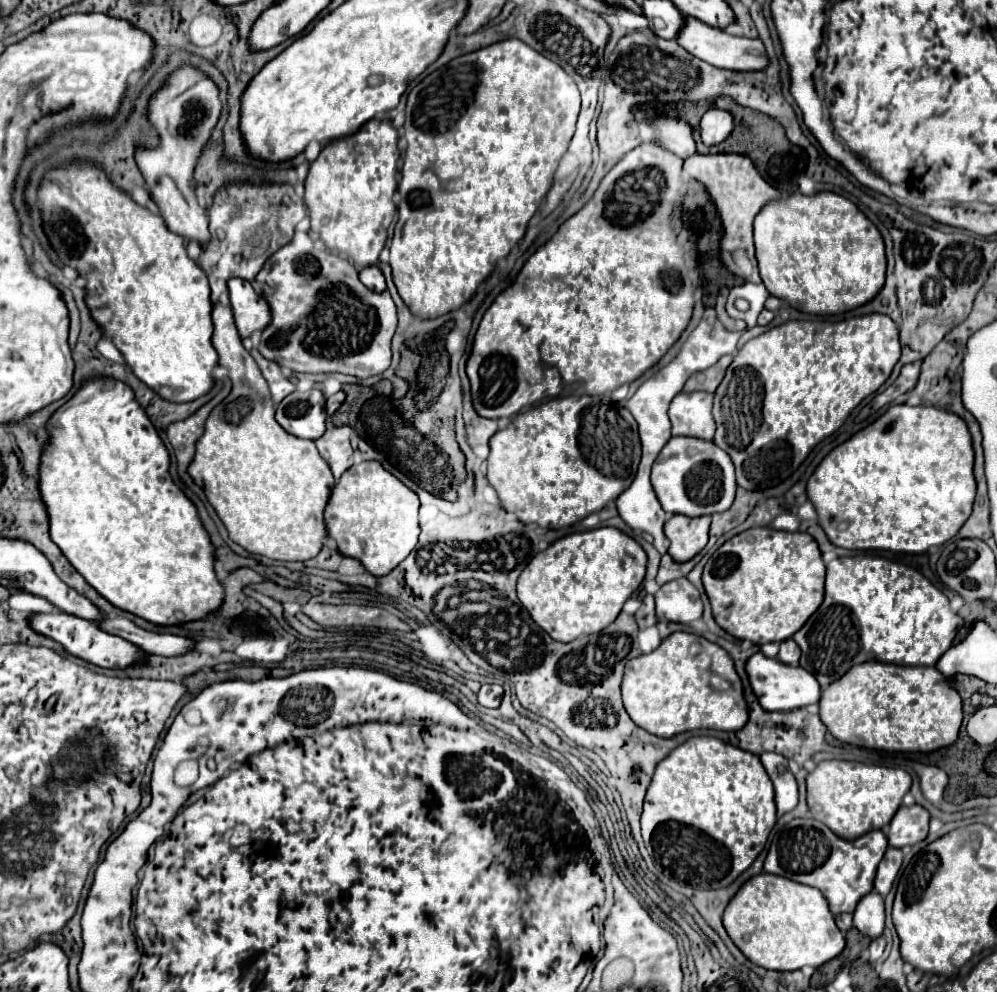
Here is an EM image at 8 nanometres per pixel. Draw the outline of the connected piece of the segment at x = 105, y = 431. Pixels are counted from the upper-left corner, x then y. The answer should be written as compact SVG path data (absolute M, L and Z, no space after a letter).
M91 379L85 381L81 385L81 389L75 393L75 397L71 397L61 409L57 409L53 413L53 417L47 423L47 429L51 433L51 439L47 443L49 449L45 449L43 457L41 457L41 477L39 477L39 487L41 487L41 495L43 495L43 503L47 507L49 513L49 525L51 525L51 539L55 541L55 545L63 551L63 555L69 559L69 563L85 577L85 581L99 593L103 595L107 601L111 601L115 607L129 611L149 623L155 625L183 625L189 621L201 621L201 617L207 617L209 613L215 613L217 609L221 609L223 605L223 585L219 583L217 575L215 575L215 547L209 541L207 531L203 529L199 517L197 517L197 509L195 505L185 497L185 493L171 481L169 475L169 453L161 441L161 437L157 435L157 431L153 429L151 421L147 419L143 407L135 401L133 391L115 379Z

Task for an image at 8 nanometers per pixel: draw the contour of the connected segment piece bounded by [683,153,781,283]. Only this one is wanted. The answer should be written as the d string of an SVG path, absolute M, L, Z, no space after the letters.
M695 153L693 157L685 159L683 169L691 179L697 179L707 187L707 193L713 197L713 201L717 205L719 217L725 227L725 235L721 239L723 265L731 273L743 277L747 282L761 283L757 259L755 259L755 247L753 247L753 219L765 203L769 203L771 199L779 199L781 193L759 175L753 161L745 155L735 155L735 153L699 155L699 153Z

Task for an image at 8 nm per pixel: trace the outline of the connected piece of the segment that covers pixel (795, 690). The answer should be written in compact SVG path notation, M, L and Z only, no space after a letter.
M763 653L751 655L747 661L747 675L751 681L751 687L765 711L793 711L793 709L803 709L811 703L817 703L821 699L821 689L817 679L807 673L801 667L791 667L791 665L781 665L777 659L769 659Z

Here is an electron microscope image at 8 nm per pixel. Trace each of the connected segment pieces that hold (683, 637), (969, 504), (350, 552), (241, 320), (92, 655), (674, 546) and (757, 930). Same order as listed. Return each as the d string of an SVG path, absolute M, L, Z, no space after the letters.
M673 633L653 653L631 659L621 689L623 705L635 725L665 739L693 729L737 731L749 717L733 659L716 643L691 633Z
M893 405L887 409L885 415L881 415L877 421L873 421L869 427L861 429L857 435L853 435L849 441L845 441L843 445L835 447L815 469L815 473L811 475L809 483L807 483L807 497L811 499L811 503L817 509L817 517L819 517L819 525L823 527L823 531L827 533L829 541L837 547L843 549L851 549L851 551L861 551L861 549L883 549L883 551L897 551L897 553L925 553L929 547L935 545L943 545L949 539L953 539L959 529L963 527L963 523L969 519L971 509L973 509L973 501L975 501L975 477L973 477L973 441L971 441L971 433L967 429L967 423L949 411L937 409L937 407L929 407L929 405L919 405L919 407L911 407L911 405Z
M363 461L349 467L349 473L335 483L325 507L327 535L337 541L337 551L357 559L371 575L391 573L417 545L419 539L419 497L377 461Z
M229 279L229 299L235 317L235 325L241 337L249 337L253 331L261 331L269 323L269 305L255 293L249 281Z
M35 613L29 617L29 625L37 633L61 643L67 653L81 657L93 665L99 665L99 667L125 669L145 657L145 653L141 649L137 649L135 645L131 645L129 641L123 641L121 637L113 637L113 635L101 631L93 621L87 621L87 619L69 615L69 613Z
M673 515L665 523L665 535L671 541L669 555L677 563L685 563L693 559L705 545L707 545L707 533L709 533L709 517L685 517L685 515Z
M769 873L755 875L737 891L723 913L723 925L749 961L773 971L797 971L805 965L821 967L845 947L845 937L835 925L821 891Z

